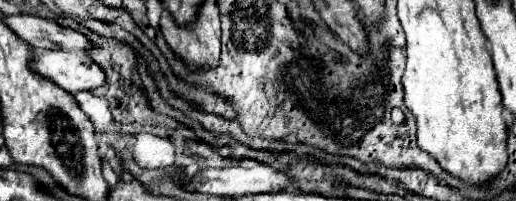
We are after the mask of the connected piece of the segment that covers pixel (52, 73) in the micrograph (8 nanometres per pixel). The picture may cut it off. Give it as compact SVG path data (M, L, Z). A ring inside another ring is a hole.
M64 50L36 54L32 58L32 68L72 94L80 90L94 90L106 84L104 70L94 60Z

